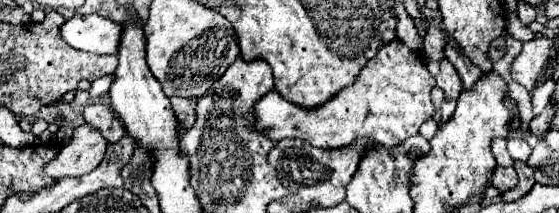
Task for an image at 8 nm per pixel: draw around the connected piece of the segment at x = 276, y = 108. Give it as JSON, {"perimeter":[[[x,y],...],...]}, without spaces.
{"perimeter":[[[395,41],[383,45],[379,53],[363,67],[357,81],[351,87],[339,91],[331,101],[317,109],[303,109],[285,101],[277,91],[269,91],[255,103],[257,129],[273,141],[303,139],[313,147],[337,149],[357,141],[357,137],[369,137],[383,147],[395,147],[407,137],[417,135],[419,127],[433,119],[435,105],[431,103],[431,89],[435,79],[427,71],[423,57],[411,51],[405,43]]]}

